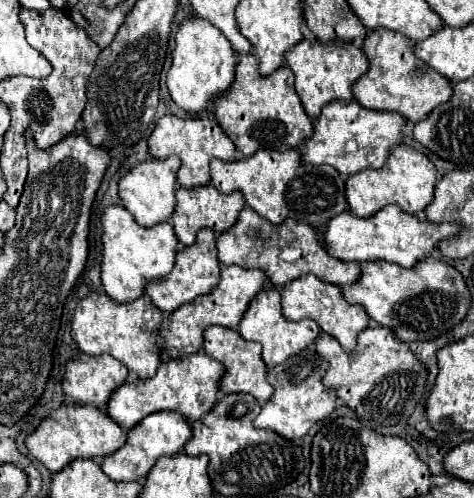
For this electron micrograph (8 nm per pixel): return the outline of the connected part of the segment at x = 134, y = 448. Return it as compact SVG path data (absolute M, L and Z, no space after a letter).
M155 412L151 416L147 416L143 422L139 422L137 426L133 426L129 430L127 442L123 448L119 448L119 452L111 454L109 458L103 460L103 472L115 480L115 482L139 482L145 480L149 470L155 466L157 458L161 456L173 456L173 454L181 454L185 444L191 440L191 424L185 416L181 416L179 412Z

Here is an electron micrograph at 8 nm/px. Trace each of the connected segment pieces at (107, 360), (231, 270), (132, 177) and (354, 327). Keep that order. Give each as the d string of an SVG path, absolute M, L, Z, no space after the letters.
M109 354L103 356L75 356L67 362L63 376L63 390L69 402L107 406L111 394L127 380L129 370Z
M239 266L221 268L221 280L213 292L203 294L203 296L195 298L193 302L179 306L175 312L169 314L169 318L161 326L159 344L163 348L177 348L177 350L187 352L187 354L199 352L203 346L203 340L205 340L203 332L209 326L219 324L219 326L227 326L231 330L239 330L239 322L241 322L243 314L247 312L251 300L267 288L271 288L271 282L269 282L267 274L259 268L255 268L255 270L245 270Z
M171 156L167 160L149 158L143 164L137 164L127 176L119 182L119 196L123 206L135 216L137 224L141 226L155 226L159 222L167 222L175 212L175 192L177 192L177 170L181 162L179 158Z
M311 274L297 278L295 282L287 282L285 288L281 290L281 294L283 294L283 314L289 320L303 320L303 318L315 320L321 326L321 330L331 334L333 338L337 338L339 344L343 346L343 350L347 350L347 352L355 350L359 332L363 332L369 326L369 314L363 310L363 306L349 304L343 298L341 286L321 282L319 278L315 278Z

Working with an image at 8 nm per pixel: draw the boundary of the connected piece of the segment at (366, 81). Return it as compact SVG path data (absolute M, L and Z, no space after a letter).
M377 28L365 38L365 54L369 58L369 72L353 86L357 102L371 110L389 110L403 114L409 122L421 122L431 114L431 110L453 96L453 84L439 72L431 70L413 52L415 42L405 38L401 32L387 28Z

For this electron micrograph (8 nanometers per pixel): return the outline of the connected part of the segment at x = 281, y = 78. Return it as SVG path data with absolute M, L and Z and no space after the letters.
M239 54L235 82L231 92L215 100L217 122L233 140L243 156L251 156L257 150L289 150L301 148L307 138L313 136L313 120L307 116L299 94L295 90L295 74L289 66L281 66L273 76L259 74L259 58L253 54Z

